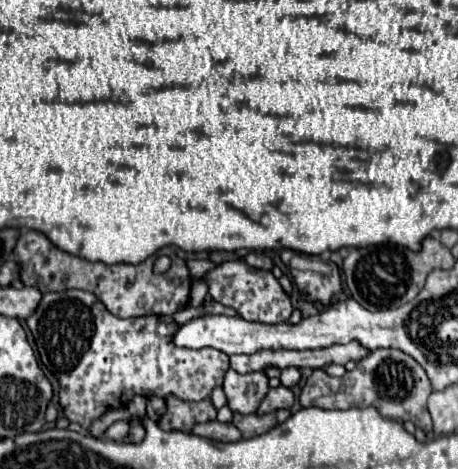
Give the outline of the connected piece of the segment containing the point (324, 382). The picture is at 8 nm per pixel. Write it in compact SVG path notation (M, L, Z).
M373 350L371 356L357 362L353 372L345 372L341 378L331 378L325 370L313 370L303 392L301 406L303 408L321 408L321 410L347 410L347 408L363 408L373 406L377 412L391 420L411 420L425 434L431 432L431 416L427 412L427 398L433 392L431 382L423 368L405 352L399 350Z

